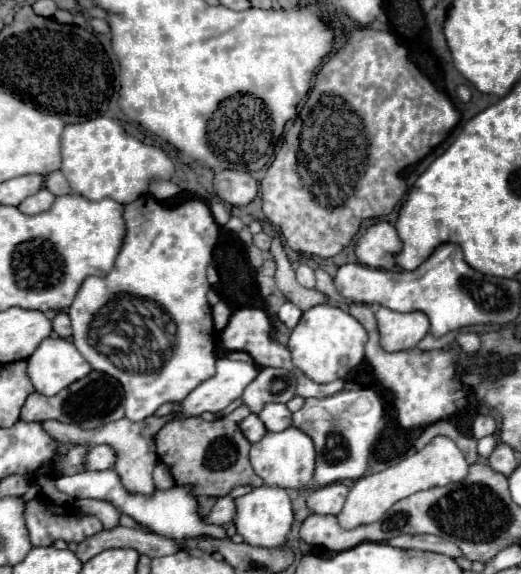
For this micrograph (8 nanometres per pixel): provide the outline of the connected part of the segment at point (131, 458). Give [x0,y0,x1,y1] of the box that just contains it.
[44,410,182,494]

